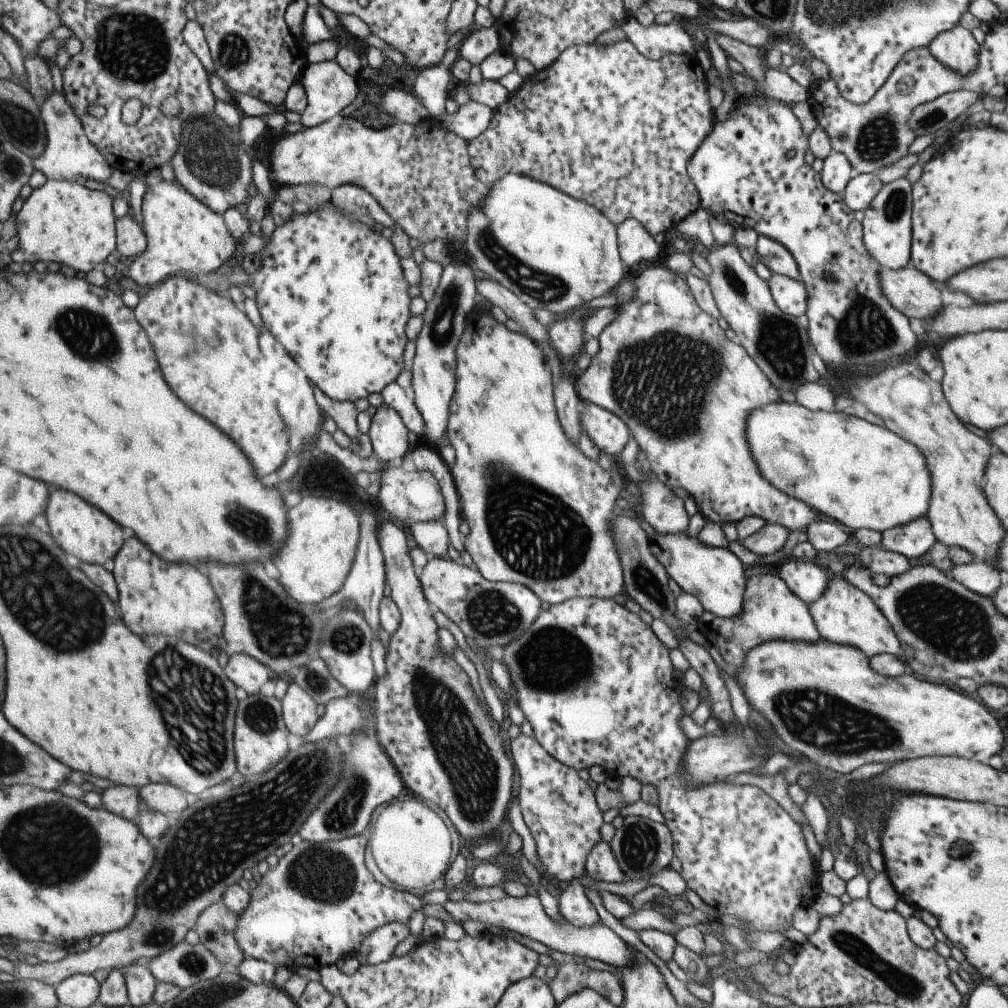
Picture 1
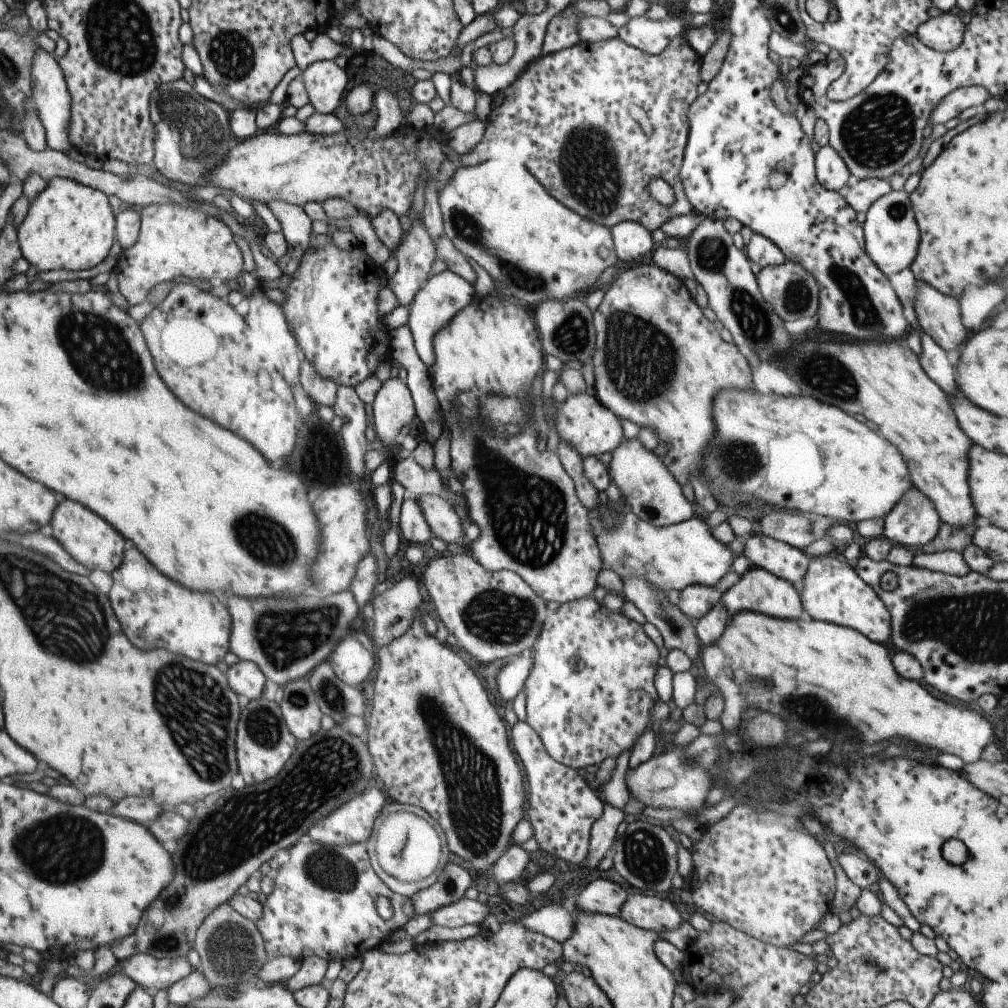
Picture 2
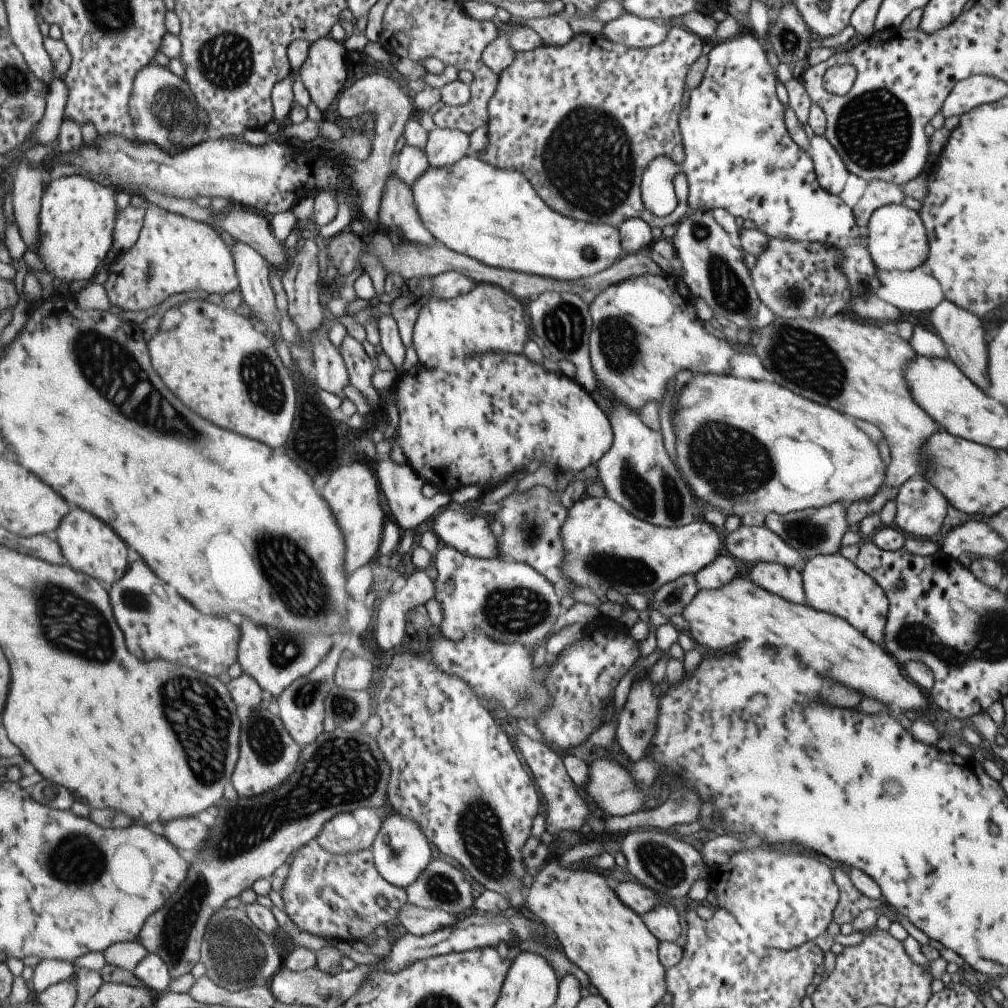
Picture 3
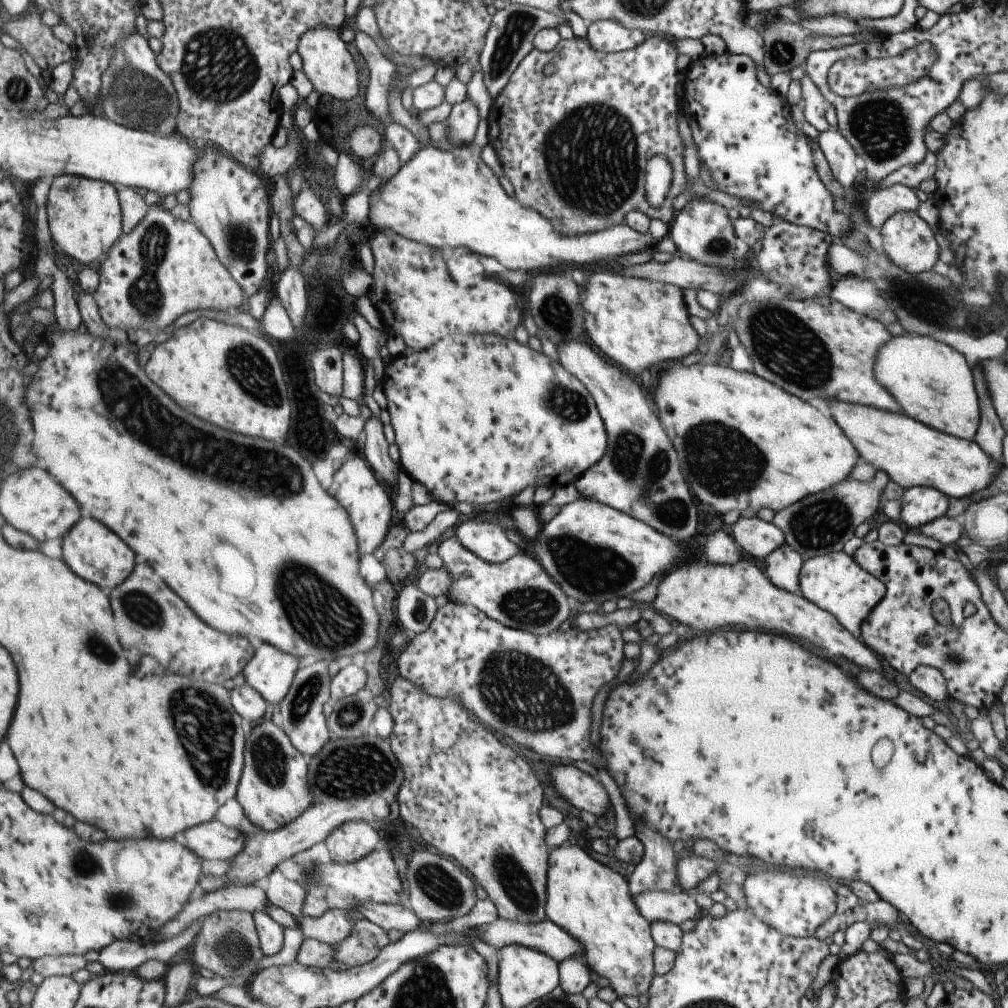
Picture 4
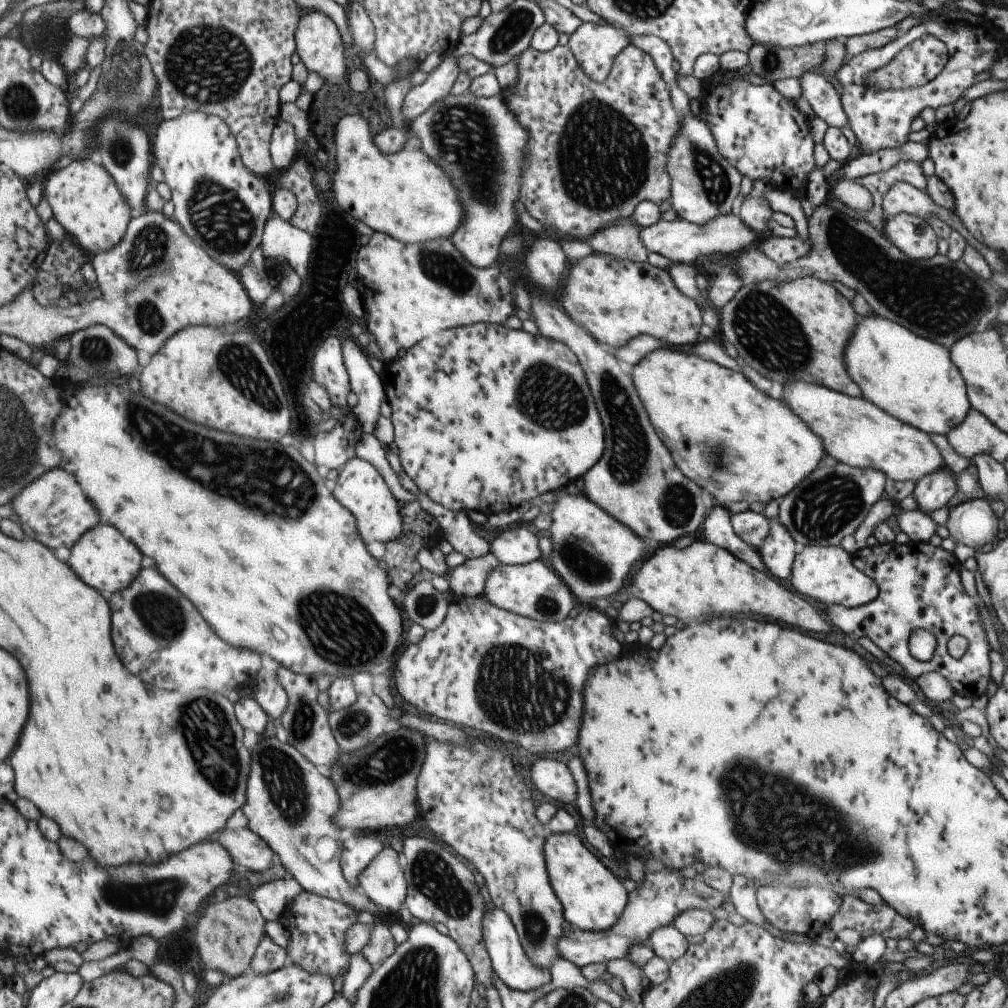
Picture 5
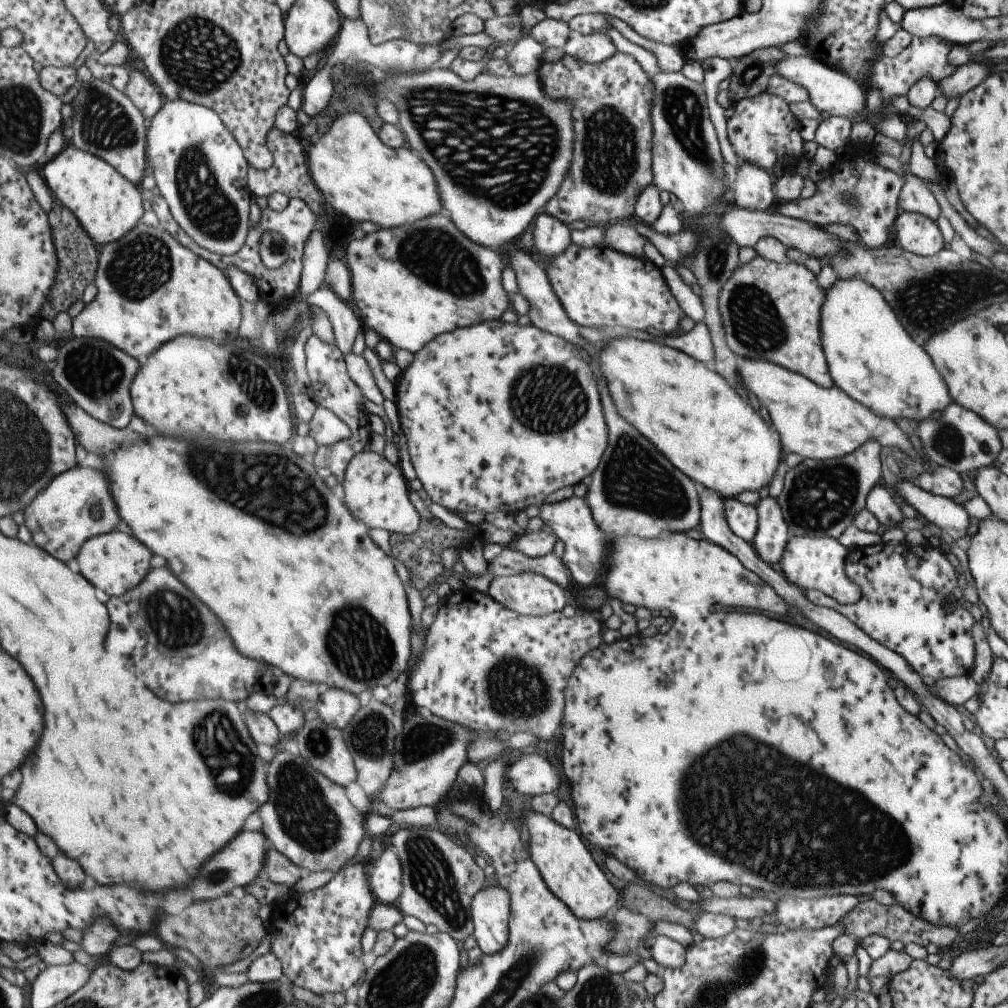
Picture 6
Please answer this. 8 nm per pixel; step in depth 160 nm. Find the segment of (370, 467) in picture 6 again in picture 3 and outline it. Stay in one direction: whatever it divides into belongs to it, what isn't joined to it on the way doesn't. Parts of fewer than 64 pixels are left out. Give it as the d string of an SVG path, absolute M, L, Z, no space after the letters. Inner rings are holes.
M360 461L347 462L334 468L321 492L328 504L344 538L344 568L346 578L356 568L368 564L375 558L380 546L382 526L387 517L386 507L378 488L378 482L365 464Z

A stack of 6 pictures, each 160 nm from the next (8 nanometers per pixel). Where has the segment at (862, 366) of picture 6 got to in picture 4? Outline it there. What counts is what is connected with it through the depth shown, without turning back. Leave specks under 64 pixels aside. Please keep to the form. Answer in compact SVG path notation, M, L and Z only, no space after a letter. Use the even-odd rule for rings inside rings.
M903 333L887 339L874 358L875 382L891 392L905 415L936 431L970 440L977 428L980 410L971 366L960 352L927 335Z

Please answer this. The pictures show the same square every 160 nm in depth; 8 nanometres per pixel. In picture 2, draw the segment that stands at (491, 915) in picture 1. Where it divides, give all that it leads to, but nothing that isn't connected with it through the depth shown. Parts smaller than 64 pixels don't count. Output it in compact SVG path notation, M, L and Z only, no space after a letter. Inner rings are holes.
M461 897L457 902L442 906L432 913L429 913L431 925L441 928L455 928L463 924L479 925L485 914L494 914L499 908L489 908L488 905L481 905L476 900Z

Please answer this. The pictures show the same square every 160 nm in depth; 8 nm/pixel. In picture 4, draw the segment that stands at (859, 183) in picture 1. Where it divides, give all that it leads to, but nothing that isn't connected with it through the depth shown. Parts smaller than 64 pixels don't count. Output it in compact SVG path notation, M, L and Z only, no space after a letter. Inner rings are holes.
M894 184L871 191L860 204L868 224L879 230L893 213L915 212L920 202L917 201L914 190L904 184Z

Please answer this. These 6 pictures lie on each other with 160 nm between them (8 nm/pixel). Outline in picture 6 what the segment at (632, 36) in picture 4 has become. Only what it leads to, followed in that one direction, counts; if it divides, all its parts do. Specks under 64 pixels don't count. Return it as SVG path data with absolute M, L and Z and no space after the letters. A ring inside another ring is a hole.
M571 30L561 50L571 58L589 64L602 63L616 51L611 39L602 32L582 35Z

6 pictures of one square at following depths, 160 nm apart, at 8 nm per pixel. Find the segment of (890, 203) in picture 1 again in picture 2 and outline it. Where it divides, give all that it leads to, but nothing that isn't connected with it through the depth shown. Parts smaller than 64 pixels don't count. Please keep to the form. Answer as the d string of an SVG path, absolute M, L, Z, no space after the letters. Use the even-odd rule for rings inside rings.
M891 190L875 200L864 213L865 220L862 223L864 251L873 264L878 266L886 277L900 270L909 269L915 258L920 236L908 195L903 190Z

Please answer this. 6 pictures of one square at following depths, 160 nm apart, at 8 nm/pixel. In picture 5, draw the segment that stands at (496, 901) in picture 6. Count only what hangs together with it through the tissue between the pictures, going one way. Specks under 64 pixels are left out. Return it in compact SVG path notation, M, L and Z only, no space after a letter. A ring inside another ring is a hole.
M491 904L485 908L482 916L482 939L490 960L491 968L505 983L505 986L508 986L510 989L515 989L516 991L525 992L549 982L550 976L548 970L543 971L542 969L537 969L527 960L516 930L507 914Z

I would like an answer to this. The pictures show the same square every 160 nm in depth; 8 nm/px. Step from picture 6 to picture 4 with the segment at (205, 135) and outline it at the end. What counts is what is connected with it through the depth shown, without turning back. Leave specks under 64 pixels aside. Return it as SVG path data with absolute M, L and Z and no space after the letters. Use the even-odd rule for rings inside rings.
M202 144L202 155L194 164L194 182L190 189L190 219L212 242L222 263L231 271L246 295L254 295L265 280L267 250L268 192L263 180L253 174L224 149L215 144Z

